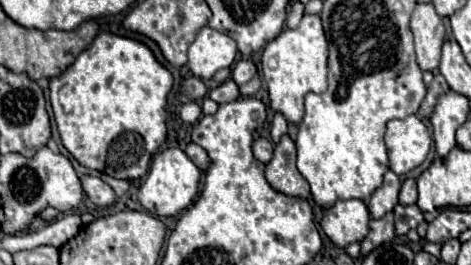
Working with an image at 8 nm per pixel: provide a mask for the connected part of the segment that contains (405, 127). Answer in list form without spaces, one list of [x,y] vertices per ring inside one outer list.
[[[410,115],[406,119],[388,123],[384,141],[388,147],[390,169],[396,175],[404,175],[424,163],[432,137],[420,119],[416,115]]]

